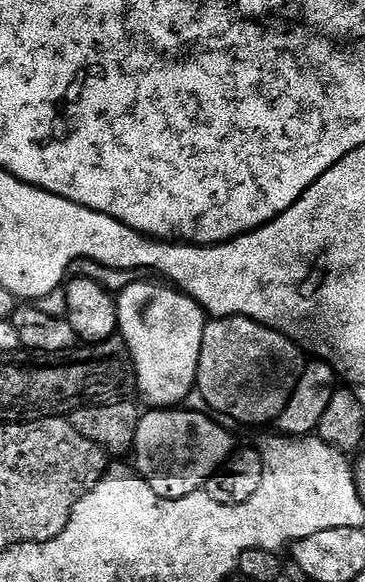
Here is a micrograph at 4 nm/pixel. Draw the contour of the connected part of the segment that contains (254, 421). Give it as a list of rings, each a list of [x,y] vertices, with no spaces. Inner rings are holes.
[[[243,316],[213,318],[205,323],[195,390],[198,395],[201,393],[202,400],[210,406],[208,409],[222,419],[230,418],[231,421],[242,422],[245,426],[265,426],[268,422],[270,425],[276,423],[283,408],[287,408],[297,381],[305,371],[306,361],[301,347],[277,330]]]

